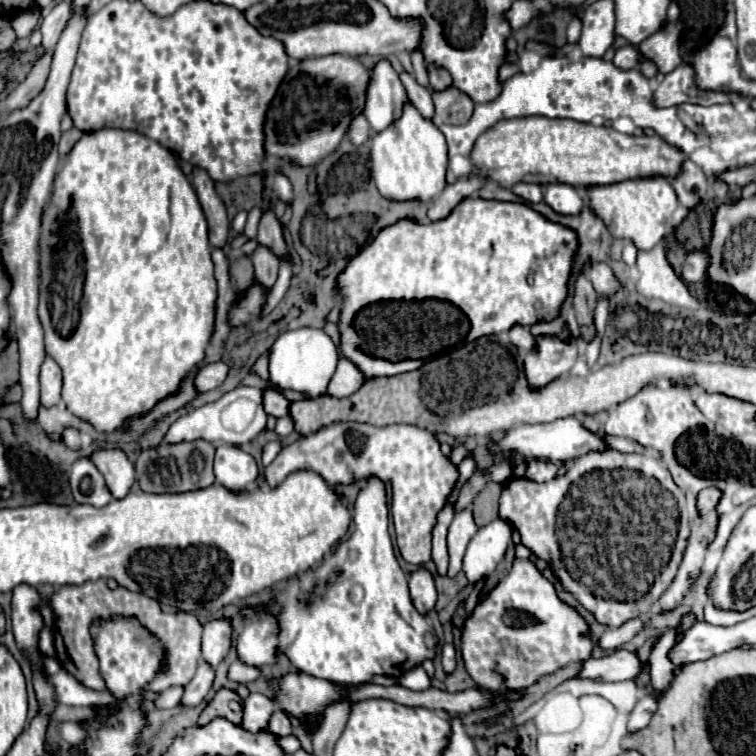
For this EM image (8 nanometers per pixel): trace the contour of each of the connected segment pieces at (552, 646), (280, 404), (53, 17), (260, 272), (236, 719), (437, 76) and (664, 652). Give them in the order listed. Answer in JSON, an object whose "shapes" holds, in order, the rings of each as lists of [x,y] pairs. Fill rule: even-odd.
{"shapes":[[[[514,560],[510,574],[500,580],[500,584],[482,600],[476,604],[474,614],[466,620],[462,630],[462,658],[466,662],[466,670],[474,678],[474,682],[488,690],[526,690],[532,684],[536,684],[542,676],[554,674],[556,670],[572,664],[582,662],[592,656],[594,644],[588,636],[588,624],[560,598],[556,596],[552,584],[538,572],[538,568],[528,560]],[[512,614],[528,614],[532,616],[532,624],[518,624],[518,622],[506,622],[506,616]]],[[[268,388],[268,390],[264,390],[262,404],[264,404],[264,410],[266,410],[268,416],[274,416],[274,418],[288,416],[290,402],[286,400],[286,396],[284,396],[278,388]]],[[[60,2],[56,4],[44,18],[42,18],[42,50],[52,50],[70,18],[70,10],[72,10],[72,4],[70,2]]],[[[258,246],[254,256],[252,256],[252,264],[256,270],[256,282],[260,286],[266,286],[266,290],[270,290],[278,278],[278,258],[264,246]]],[[[218,690],[216,696],[210,700],[210,704],[202,710],[198,726],[206,726],[214,718],[226,718],[232,724],[242,722],[242,700],[236,692],[230,690]]],[[[430,66],[428,76],[430,76],[430,88],[432,88],[434,92],[440,92],[440,90],[446,90],[446,88],[452,86],[452,78],[450,78],[450,74],[448,74],[446,70],[442,70],[442,68]]],[[[672,628],[672,630],[664,632],[662,638],[658,640],[658,644],[654,646],[652,654],[650,654],[650,686],[654,690],[662,692],[674,680],[674,674],[676,674],[678,668],[668,660],[668,650],[676,642],[678,632],[680,632],[678,628]]]]}

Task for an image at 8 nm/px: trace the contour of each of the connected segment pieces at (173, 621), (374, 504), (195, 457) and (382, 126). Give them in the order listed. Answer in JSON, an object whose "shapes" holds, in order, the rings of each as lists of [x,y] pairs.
{"shapes":[[[[96,580],[94,584],[82,586],[62,586],[52,596],[52,608],[56,612],[56,658],[64,670],[68,670],[80,684],[92,690],[106,690],[106,682],[102,682],[102,674],[98,670],[98,656],[94,654],[94,638],[90,634],[90,624],[94,620],[110,620],[114,616],[120,618],[136,618],[150,634],[158,638],[158,644],[164,652],[164,658],[158,668],[158,674],[144,686],[148,692],[162,692],[170,686],[186,686],[198,666],[200,660],[200,640],[202,640],[202,624],[194,614],[176,612],[162,614],[156,600],[146,598],[138,592],[130,592],[126,588],[110,590],[104,580]]],[[[378,478],[368,480],[366,488],[358,494],[352,522],[354,532],[346,540],[338,542],[338,546],[334,546],[334,550],[318,566],[272,588],[278,612],[274,608],[264,610],[264,606],[258,604],[242,606],[240,614],[246,620],[258,618],[260,612],[274,614],[278,620],[278,652],[286,654],[292,666],[296,666],[300,672],[340,684],[370,682],[370,678],[376,674],[400,678],[404,672],[412,670],[414,666],[420,666],[424,660],[434,658],[438,638],[428,616],[416,612],[408,594],[406,574],[394,558],[394,548],[388,534],[384,482],[380,482]]],[[[206,440],[182,442],[182,444],[160,444],[152,450],[144,450],[136,462],[136,478],[144,492],[164,494],[164,492],[190,492],[214,484],[214,462],[216,444]]],[[[386,60],[378,62],[372,70],[364,108],[372,132],[378,134],[386,130],[386,126],[394,124],[402,116],[402,106],[406,106],[406,102],[410,102],[406,98],[406,88],[394,68]]]]}

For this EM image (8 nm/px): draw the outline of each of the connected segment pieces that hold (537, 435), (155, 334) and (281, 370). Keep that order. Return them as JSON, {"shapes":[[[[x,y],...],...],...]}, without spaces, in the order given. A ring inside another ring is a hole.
{"shapes":[[[[566,416],[566,418],[558,418],[554,422],[542,422],[542,424],[522,424],[522,426],[514,426],[508,436],[504,436],[502,440],[498,440],[496,444],[492,444],[492,452],[502,452],[502,450],[510,450],[522,456],[530,456],[530,458],[542,458],[542,460],[558,460],[558,462],[568,462],[572,458],[580,458],[586,452],[604,452],[608,446],[602,440],[602,432],[590,432],[588,428],[582,426],[582,422],[574,416]]],[[[104,128],[98,132],[86,132],[74,150],[64,160],[62,170],[56,174],[54,192],[44,208],[42,216],[42,236],[40,236],[40,322],[46,334],[46,354],[60,366],[64,382],[62,382],[62,400],[68,410],[86,420],[98,432],[114,432],[126,430],[128,422],[140,416],[146,416],[160,400],[166,396],[178,394],[180,382],[186,374],[204,360],[206,346],[214,332],[214,314],[216,314],[216,280],[214,280],[214,264],[210,258],[210,242],[208,242],[208,226],[200,202],[192,184],[182,174],[176,158],[170,150],[150,140],[143,134],[121,129]]],[[[298,328],[284,332],[274,344],[270,354],[270,382],[280,390],[298,390],[308,394],[308,398],[318,398],[326,394],[326,386],[336,370],[338,354],[332,340],[324,330],[318,328]]]]}

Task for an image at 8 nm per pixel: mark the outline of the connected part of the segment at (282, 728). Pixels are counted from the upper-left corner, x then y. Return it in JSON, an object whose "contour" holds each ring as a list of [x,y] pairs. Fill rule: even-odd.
{"contour":[[[276,710],[276,712],[272,714],[272,718],[270,718],[268,730],[270,730],[274,736],[288,736],[288,734],[292,732],[292,728],[290,728],[290,718],[288,718],[284,712]]]}

